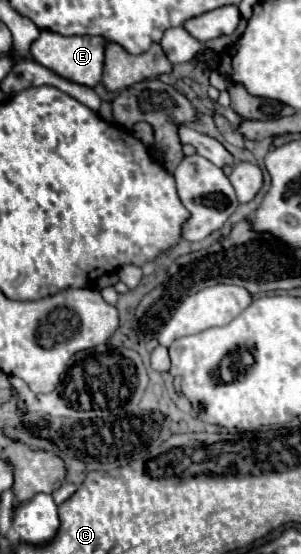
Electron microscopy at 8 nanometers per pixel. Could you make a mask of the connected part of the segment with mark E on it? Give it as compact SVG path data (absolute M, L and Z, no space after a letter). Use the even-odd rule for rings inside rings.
M43 30L39 38L31 44L31 58L41 66L51 68L51 72L55 72L57 76L63 76L65 80L83 84L87 88L95 88L103 72L105 44L107 42L99 36L61 36L61 34Z

